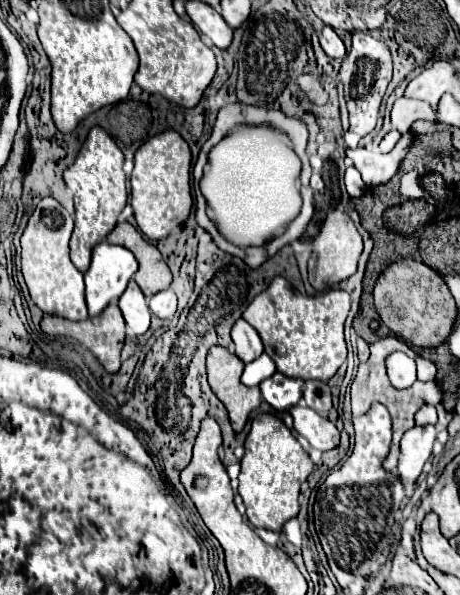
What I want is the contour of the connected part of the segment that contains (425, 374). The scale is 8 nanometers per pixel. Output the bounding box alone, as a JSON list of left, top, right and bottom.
[415,357,435,379]

